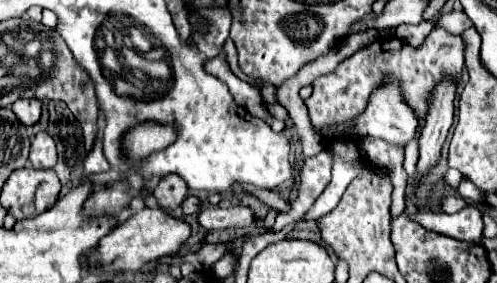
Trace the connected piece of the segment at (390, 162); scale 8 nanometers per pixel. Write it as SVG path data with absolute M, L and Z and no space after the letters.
M365 137L363 139L363 151L367 155L369 161L373 161L375 165L379 163L379 167L387 169L391 181L393 181L393 207L391 213L399 215L403 211L403 195L405 195L405 187L407 187L407 175L403 171L403 147L393 147L387 145L381 139L371 139Z

